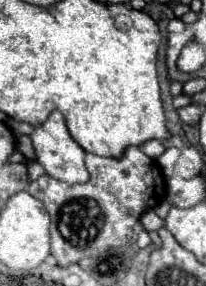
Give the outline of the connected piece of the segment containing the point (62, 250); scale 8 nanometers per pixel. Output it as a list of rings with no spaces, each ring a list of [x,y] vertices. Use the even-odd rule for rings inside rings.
[[[128,147],[122,159],[86,153],[86,169],[90,181],[82,185],[70,185],[50,175],[42,175],[28,185],[28,191],[46,205],[50,216],[50,255],[34,269],[59,269],[59,265],[64,267],[82,259],[96,259],[119,247],[119,257],[127,261],[128,268],[135,261],[140,248],[137,239],[145,230],[140,217],[144,209],[154,207],[166,195],[158,163],[138,147]]]

